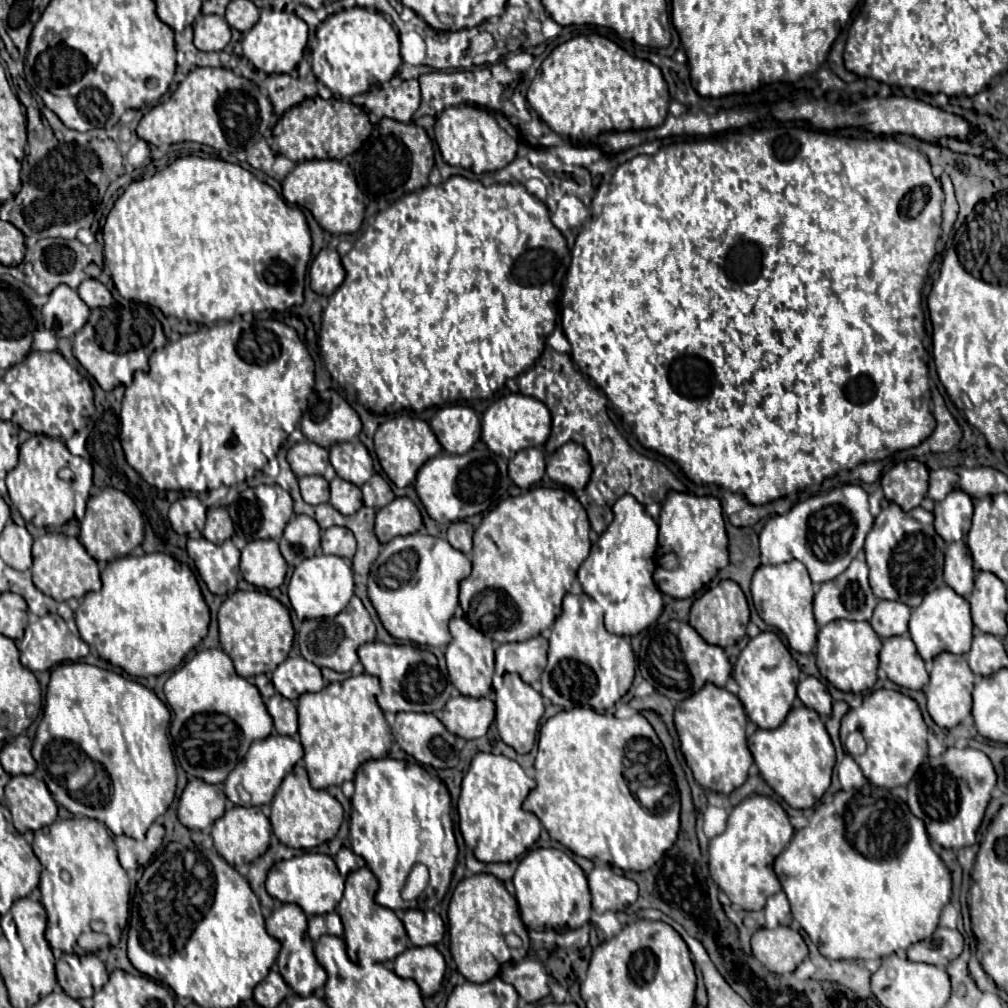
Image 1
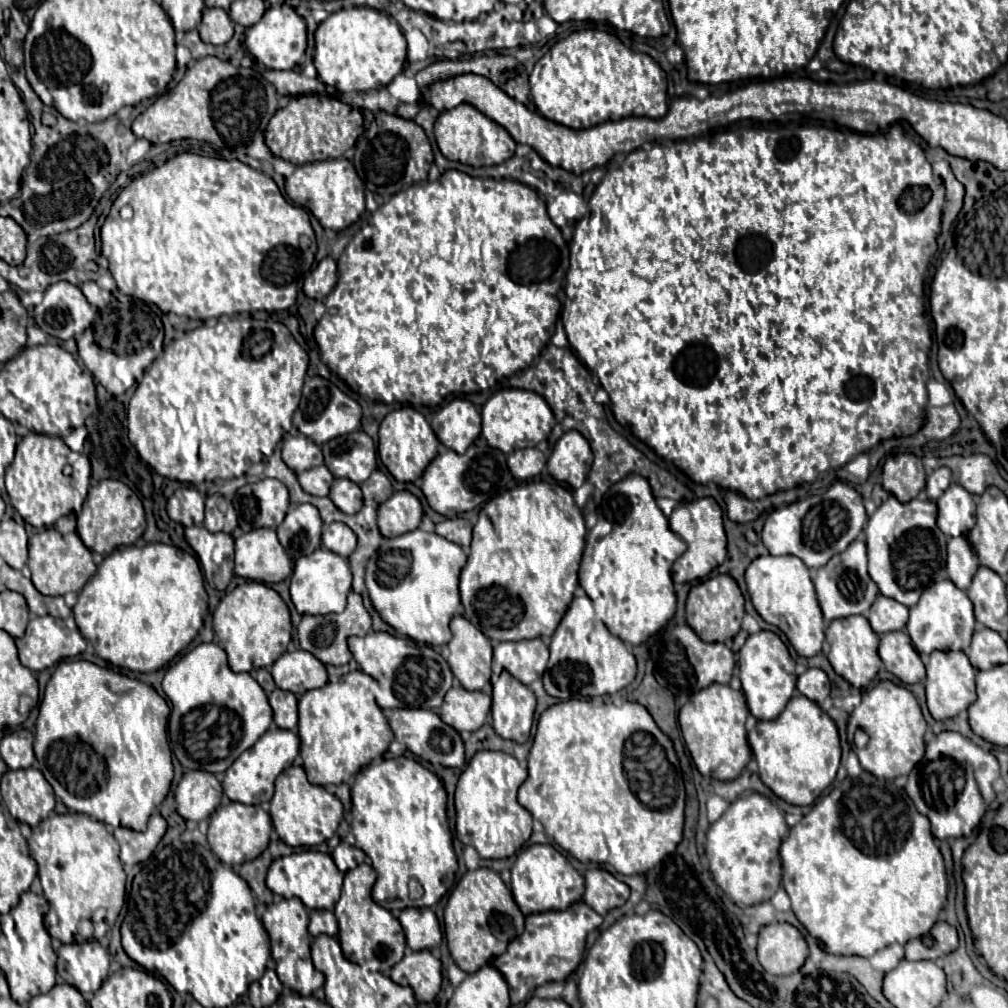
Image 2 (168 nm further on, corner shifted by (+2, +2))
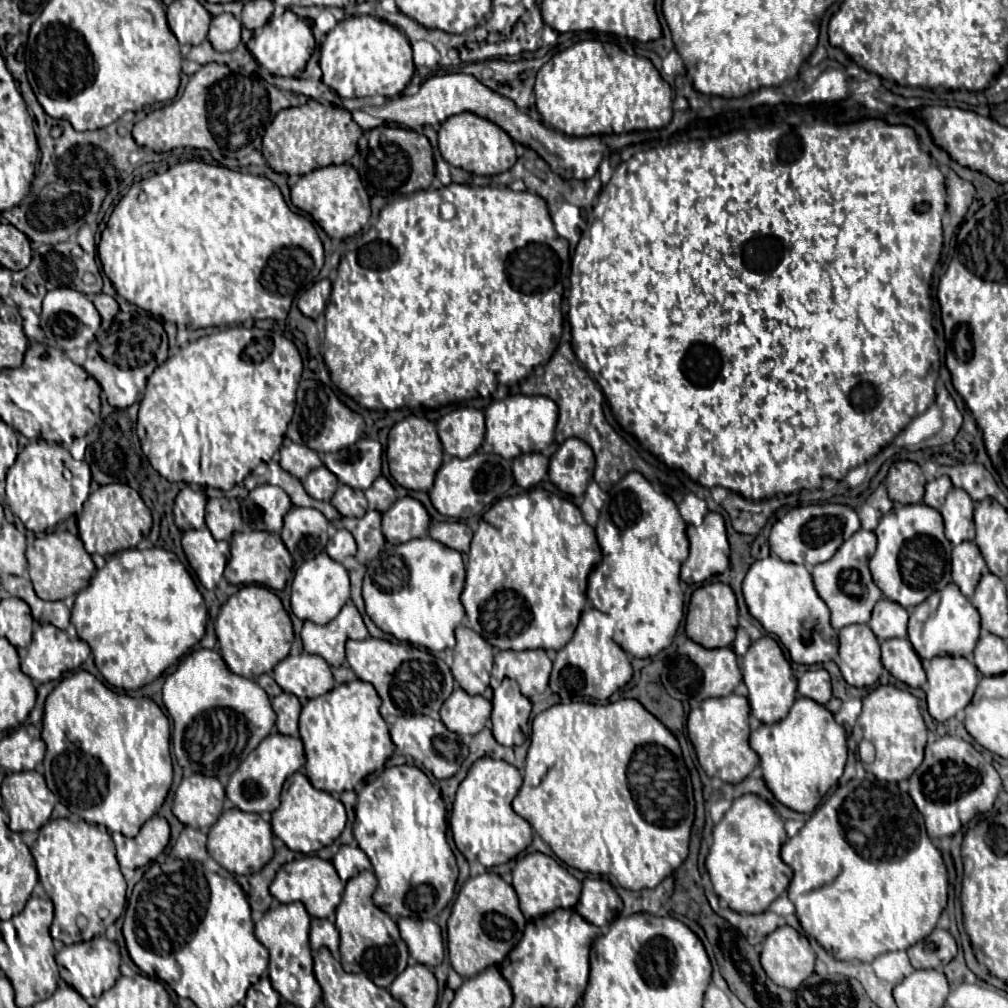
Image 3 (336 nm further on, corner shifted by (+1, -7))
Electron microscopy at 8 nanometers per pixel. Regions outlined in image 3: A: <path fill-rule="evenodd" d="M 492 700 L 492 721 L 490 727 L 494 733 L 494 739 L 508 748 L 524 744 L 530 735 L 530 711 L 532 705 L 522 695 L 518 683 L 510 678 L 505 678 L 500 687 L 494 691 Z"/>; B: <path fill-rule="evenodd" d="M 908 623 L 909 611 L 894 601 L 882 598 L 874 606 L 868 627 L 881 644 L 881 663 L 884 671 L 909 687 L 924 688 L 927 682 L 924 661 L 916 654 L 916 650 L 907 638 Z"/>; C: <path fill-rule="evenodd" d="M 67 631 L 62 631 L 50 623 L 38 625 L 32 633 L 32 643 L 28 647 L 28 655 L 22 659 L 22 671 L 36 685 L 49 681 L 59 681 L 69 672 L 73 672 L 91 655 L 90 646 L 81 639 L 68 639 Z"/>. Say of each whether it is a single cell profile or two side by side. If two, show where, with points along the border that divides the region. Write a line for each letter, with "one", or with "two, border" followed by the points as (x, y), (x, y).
A: one
B: two, border (907, 638), (892, 637), (880, 643)
C: one

